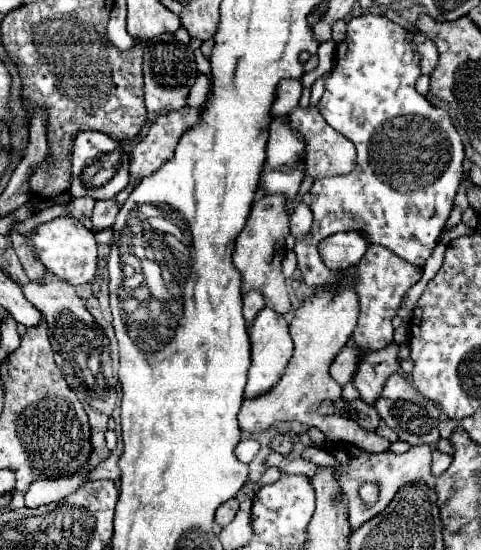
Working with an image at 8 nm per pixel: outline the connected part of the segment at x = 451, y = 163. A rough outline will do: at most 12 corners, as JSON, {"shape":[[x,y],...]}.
{"shape":[[386,16],[348,22],[318,110],[356,146],[316,180],[294,252],[360,230],[424,266],[464,180],[420,54]]}

